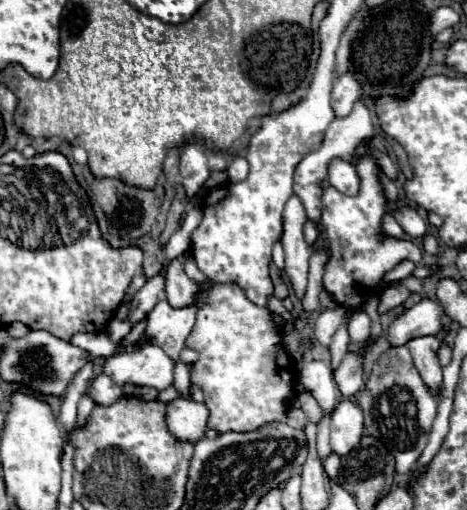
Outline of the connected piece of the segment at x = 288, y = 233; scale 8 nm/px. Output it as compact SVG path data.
M293 194L283 212L283 234L281 234L281 244L285 248L285 272L291 280L293 292L297 298L305 296L307 288L307 272L309 272L309 256L311 248L307 246L303 238L303 224L307 216L303 210L303 204L299 198Z

